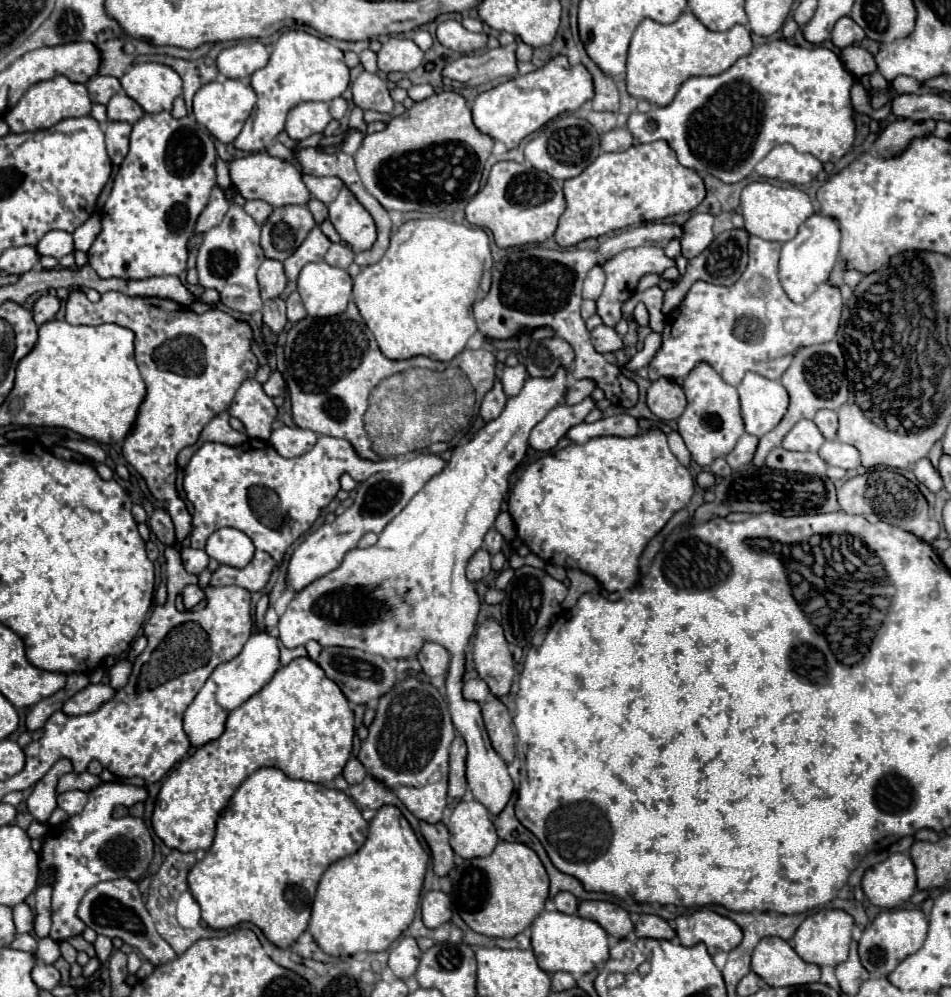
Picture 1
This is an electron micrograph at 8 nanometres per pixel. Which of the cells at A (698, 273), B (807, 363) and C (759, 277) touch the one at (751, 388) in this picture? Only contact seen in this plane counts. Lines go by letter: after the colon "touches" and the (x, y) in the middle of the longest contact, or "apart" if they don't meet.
A: apart
B: touches (785, 411)
C: touches (760, 375)

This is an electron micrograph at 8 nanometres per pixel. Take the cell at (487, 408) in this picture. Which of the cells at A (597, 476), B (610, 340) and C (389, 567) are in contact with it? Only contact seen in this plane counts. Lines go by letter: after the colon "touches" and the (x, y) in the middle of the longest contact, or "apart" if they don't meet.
A: apart
B: apart
C: touches (499, 413)

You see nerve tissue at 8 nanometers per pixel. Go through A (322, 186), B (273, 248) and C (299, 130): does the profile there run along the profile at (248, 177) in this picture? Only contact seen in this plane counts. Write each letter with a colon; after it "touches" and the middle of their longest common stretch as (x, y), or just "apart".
A: touches (306, 185)
B: touches (290, 204)
C: apart

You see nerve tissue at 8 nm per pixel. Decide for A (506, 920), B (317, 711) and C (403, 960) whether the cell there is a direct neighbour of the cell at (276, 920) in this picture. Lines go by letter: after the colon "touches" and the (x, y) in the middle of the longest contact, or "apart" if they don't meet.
A: apart
B: touches (250, 775)
C: apart

